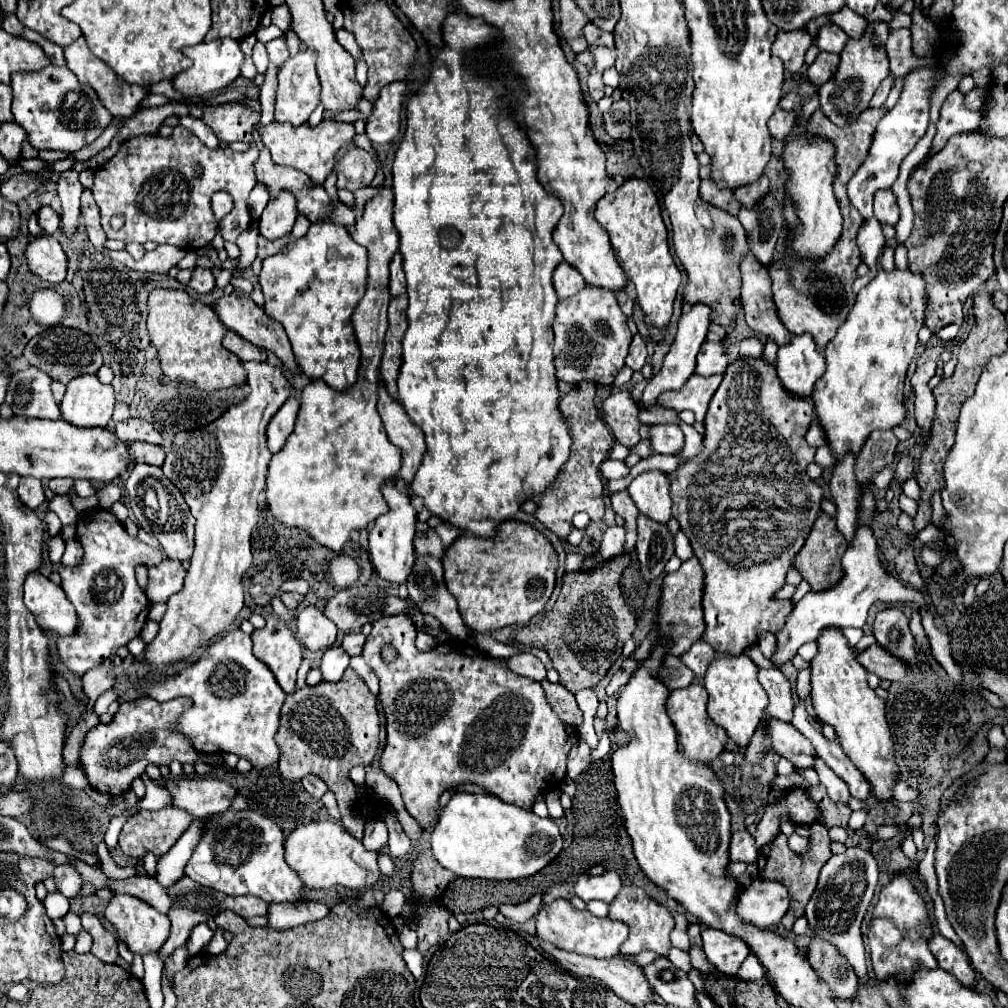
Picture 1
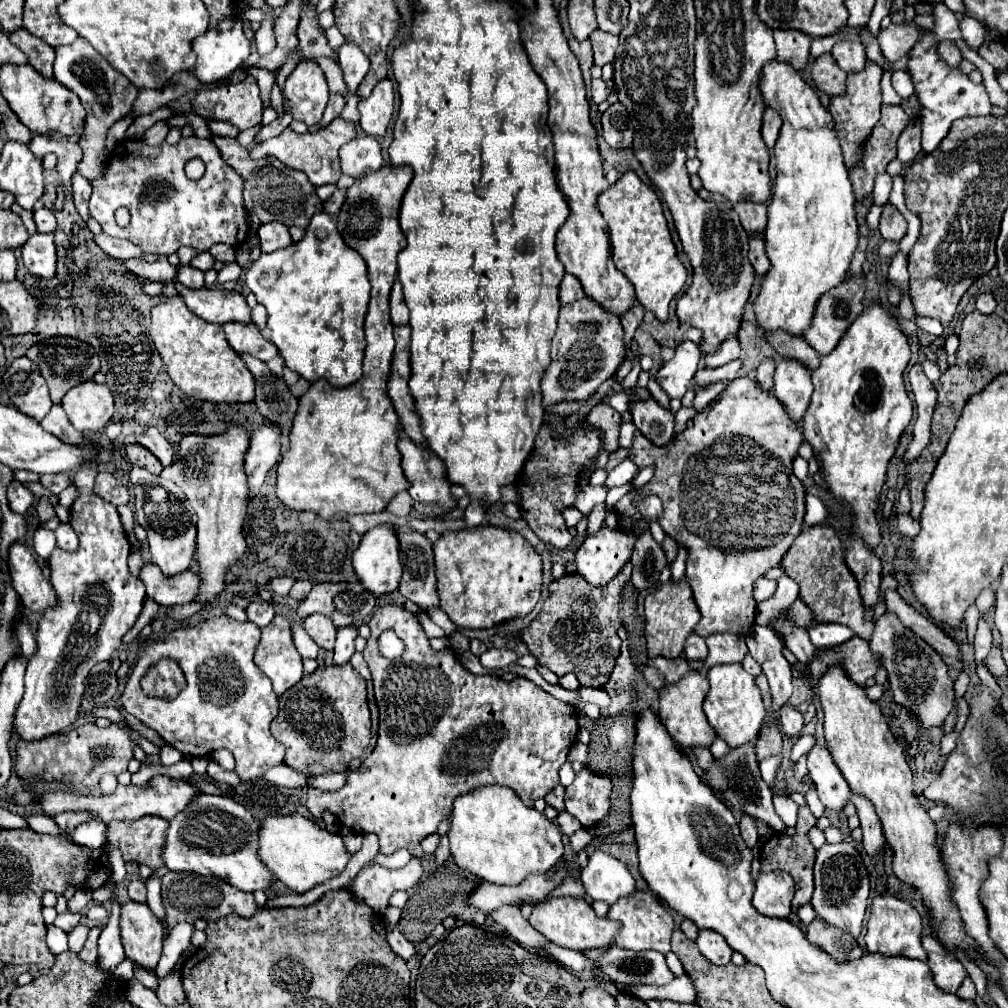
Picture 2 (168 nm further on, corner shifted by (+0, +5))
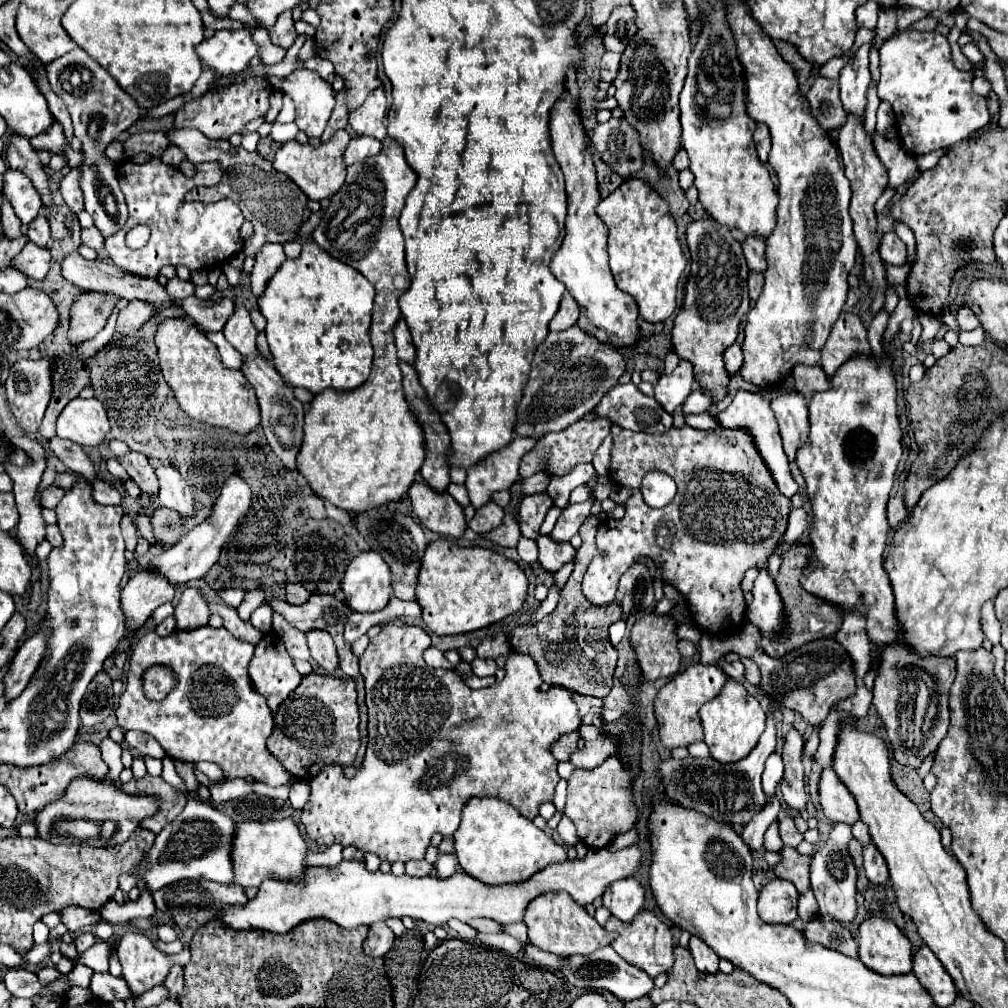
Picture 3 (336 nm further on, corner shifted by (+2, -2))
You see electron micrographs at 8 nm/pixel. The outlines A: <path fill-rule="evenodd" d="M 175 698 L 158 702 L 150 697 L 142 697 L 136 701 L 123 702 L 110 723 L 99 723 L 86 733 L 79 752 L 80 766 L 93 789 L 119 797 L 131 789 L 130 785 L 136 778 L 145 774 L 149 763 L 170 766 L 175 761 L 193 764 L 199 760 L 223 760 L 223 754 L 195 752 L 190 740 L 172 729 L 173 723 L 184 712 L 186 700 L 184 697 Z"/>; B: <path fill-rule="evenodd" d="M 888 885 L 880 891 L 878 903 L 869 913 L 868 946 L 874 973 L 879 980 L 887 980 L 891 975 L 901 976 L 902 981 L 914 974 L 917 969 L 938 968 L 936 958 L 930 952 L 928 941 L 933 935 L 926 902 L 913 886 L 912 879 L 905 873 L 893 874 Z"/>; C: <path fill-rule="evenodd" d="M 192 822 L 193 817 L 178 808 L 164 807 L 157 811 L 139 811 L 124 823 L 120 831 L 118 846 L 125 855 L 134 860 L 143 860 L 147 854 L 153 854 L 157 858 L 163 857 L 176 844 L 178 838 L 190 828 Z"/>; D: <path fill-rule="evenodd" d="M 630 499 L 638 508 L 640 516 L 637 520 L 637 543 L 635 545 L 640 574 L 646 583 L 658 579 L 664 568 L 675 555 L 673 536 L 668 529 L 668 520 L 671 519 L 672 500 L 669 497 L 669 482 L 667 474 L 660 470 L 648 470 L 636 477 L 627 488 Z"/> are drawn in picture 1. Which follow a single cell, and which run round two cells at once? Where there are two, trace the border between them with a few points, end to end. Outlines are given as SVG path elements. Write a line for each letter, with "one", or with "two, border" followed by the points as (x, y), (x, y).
A: one
B: one
C: one
D: two, border (640, 515), (644, 515), (658, 523), (666, 524)

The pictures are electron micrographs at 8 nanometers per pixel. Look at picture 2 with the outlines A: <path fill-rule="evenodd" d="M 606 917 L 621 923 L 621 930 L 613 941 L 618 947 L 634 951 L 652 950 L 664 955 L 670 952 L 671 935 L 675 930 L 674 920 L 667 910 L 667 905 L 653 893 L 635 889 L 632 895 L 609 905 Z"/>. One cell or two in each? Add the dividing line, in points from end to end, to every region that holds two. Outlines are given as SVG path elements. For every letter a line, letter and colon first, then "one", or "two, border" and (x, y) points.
A: one

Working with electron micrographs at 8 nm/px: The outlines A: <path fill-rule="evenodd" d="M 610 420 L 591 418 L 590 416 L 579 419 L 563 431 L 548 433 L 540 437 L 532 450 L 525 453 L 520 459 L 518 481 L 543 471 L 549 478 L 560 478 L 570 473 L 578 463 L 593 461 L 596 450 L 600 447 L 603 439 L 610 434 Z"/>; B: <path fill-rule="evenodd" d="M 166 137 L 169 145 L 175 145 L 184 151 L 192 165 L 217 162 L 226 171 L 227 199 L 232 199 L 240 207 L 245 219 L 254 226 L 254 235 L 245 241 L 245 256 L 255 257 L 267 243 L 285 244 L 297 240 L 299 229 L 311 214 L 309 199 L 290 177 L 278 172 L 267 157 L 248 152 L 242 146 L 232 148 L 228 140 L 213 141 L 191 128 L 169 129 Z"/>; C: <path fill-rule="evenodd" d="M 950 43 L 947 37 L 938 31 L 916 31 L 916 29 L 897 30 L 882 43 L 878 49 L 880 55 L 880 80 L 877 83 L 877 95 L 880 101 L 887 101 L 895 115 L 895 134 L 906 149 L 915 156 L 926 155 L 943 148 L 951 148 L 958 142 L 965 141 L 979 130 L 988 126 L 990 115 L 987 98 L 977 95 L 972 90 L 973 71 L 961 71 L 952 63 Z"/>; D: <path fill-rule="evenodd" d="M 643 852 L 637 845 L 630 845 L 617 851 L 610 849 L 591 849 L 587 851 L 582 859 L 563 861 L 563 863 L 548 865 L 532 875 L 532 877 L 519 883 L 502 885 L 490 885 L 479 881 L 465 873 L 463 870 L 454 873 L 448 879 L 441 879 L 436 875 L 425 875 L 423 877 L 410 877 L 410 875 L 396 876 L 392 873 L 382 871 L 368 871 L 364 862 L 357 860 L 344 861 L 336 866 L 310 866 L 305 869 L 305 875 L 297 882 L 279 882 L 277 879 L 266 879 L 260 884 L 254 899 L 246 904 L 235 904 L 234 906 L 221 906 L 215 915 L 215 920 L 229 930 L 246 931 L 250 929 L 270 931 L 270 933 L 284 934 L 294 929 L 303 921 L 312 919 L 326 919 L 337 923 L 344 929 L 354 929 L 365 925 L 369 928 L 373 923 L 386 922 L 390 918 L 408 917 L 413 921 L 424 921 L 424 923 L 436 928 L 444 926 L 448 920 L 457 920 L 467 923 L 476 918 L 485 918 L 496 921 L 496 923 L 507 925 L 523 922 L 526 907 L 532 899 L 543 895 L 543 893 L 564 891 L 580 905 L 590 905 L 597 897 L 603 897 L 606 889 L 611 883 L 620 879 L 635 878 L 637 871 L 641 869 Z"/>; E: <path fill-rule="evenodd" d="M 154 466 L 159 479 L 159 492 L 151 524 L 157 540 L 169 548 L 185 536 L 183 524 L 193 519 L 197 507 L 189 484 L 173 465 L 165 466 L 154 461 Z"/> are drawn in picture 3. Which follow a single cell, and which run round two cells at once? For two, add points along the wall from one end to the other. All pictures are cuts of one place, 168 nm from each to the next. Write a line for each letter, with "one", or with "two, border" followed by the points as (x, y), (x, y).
A: one
B: one
C: one
D: one
E: two, border (157, 505), (170, 508), (184, 522)

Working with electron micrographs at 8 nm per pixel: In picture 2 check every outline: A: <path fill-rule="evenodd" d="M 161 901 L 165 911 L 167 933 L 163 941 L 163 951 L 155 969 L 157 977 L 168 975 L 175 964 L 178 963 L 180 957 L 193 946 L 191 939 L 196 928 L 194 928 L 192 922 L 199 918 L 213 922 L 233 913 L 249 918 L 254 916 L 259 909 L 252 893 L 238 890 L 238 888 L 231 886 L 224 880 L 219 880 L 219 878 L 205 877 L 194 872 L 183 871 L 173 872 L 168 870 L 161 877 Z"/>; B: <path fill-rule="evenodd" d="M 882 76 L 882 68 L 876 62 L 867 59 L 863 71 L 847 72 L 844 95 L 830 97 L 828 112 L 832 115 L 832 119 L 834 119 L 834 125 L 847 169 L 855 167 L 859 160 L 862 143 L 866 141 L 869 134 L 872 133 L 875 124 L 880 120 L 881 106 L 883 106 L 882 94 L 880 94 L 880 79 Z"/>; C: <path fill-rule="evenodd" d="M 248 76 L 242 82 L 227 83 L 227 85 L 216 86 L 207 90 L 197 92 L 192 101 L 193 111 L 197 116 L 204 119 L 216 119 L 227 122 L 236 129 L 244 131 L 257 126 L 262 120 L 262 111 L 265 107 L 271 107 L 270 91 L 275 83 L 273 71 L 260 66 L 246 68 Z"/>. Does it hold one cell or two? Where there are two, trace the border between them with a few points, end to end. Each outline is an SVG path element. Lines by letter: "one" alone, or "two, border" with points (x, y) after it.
A: two, border (191, 923), (189, 921), (180, 921), (167, 932)
B: one
C: two, border (248, 74), (255, 79), (259, 97), (264, 107)

